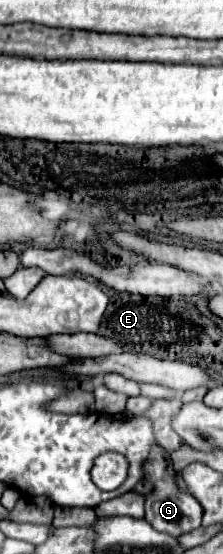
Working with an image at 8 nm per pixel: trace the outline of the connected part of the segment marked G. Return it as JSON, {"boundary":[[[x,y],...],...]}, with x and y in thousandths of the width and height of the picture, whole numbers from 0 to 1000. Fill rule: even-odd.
{"boundary":[[[695,807],[668,821],[668,832],[650,839],[650,861],[695,875],[686,890],[659,894],[650,904],[650,937],[731,962],[767,962],[776,969],[812,969],[821,962],[848,962],[865,955],[901,951],[901,937],[910,937],[910,919],[892,912],[883,901],[812,890],[785,875],[785,847],[767,839],[767,829],[749,821],[740,810]]]}

